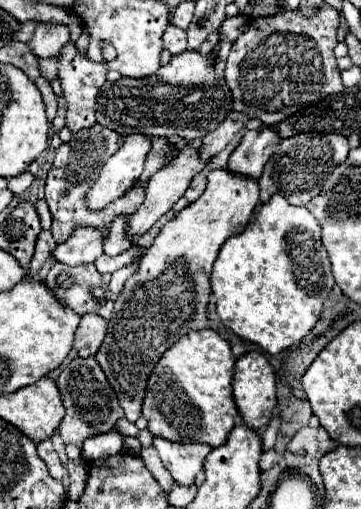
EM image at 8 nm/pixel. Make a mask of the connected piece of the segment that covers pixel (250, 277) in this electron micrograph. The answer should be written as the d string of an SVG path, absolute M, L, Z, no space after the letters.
M274 194L266 204L258 204L246 226L238 236L224 242L212 268L212 294L216 296L216 312L220 320L240 338L258 344L268 354L278 354L300 342L318 322L324 300L334 286L330 260L320 242L320 224L308 208L288 204Z

